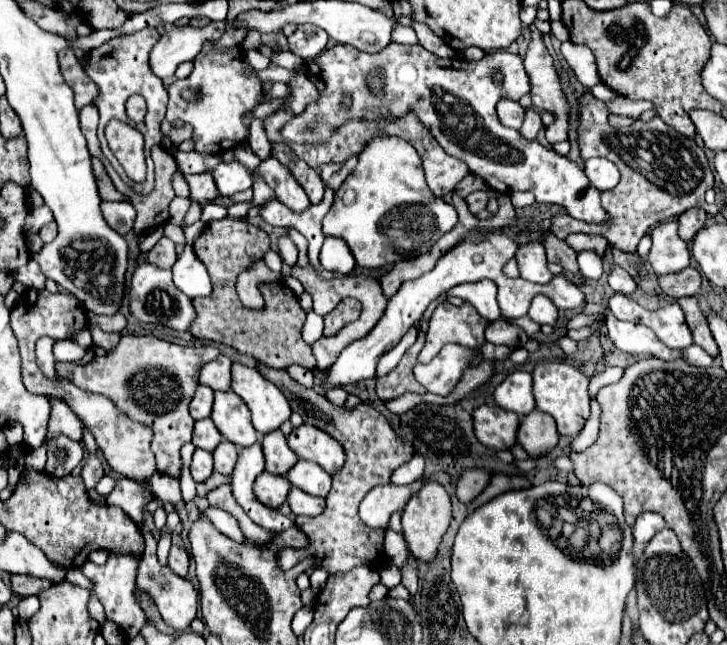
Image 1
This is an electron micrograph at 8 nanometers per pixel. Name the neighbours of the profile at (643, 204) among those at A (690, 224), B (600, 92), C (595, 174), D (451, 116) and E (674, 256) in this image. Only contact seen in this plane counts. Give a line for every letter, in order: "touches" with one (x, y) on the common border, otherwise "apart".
A: touches (689, 208)
B: touches (596, 97)
C: touches (614, 164)
D: touches (594, 223)
E: touches (658, 223)

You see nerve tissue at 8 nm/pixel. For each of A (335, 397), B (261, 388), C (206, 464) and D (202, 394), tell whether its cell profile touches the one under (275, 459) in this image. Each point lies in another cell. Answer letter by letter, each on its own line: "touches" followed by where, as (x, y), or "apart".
A: apart
B: touches (268, 431)
C: apart
D: apart

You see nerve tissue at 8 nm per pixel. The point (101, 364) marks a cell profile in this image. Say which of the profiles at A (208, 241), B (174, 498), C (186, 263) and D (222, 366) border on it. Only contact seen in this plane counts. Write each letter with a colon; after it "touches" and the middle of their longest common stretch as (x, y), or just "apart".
A: touches (209, 342)
B: touches (167, 475)
C: apart
D: touches (204, 365)

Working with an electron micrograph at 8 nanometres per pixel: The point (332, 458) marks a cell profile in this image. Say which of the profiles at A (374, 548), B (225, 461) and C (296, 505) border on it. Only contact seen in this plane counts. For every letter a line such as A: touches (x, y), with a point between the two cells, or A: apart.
A: touches (332, 438)
B: apart
C: apart

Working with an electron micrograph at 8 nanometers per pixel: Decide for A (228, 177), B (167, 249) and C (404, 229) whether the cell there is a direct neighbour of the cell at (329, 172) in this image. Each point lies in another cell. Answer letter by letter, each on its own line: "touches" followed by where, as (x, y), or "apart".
A: apart
B: apart
C: touches (348, 175)

